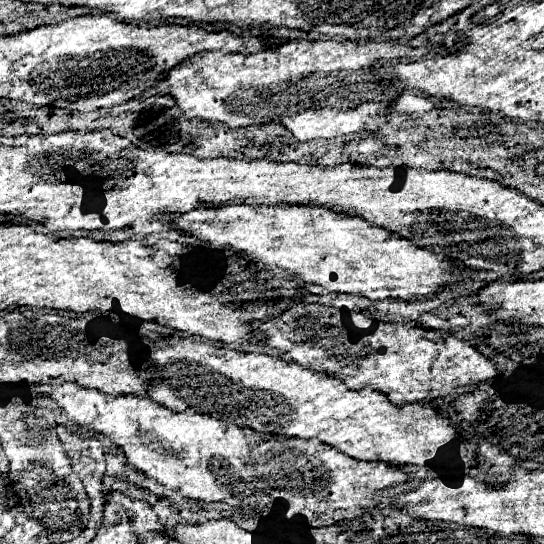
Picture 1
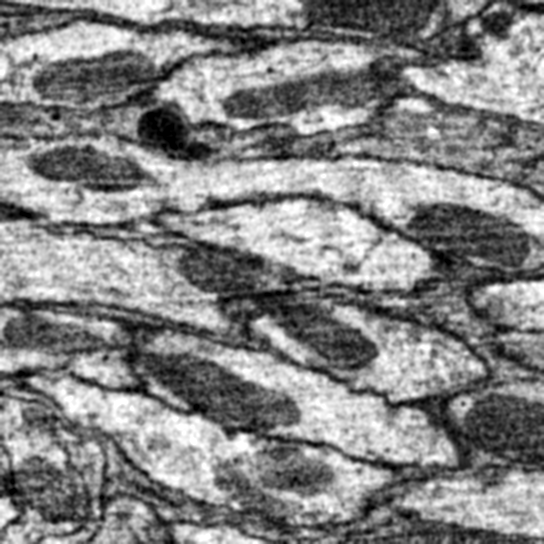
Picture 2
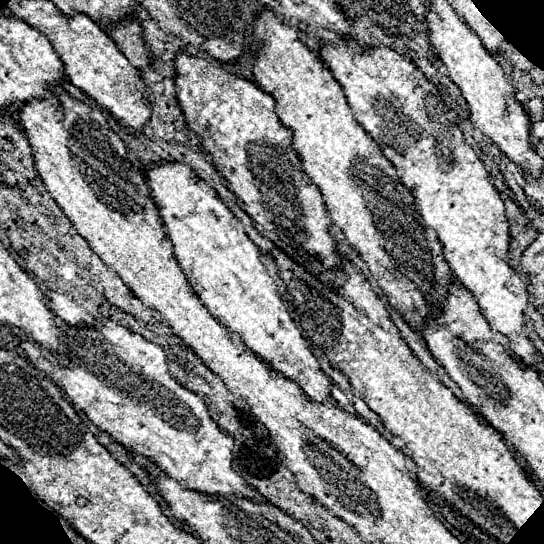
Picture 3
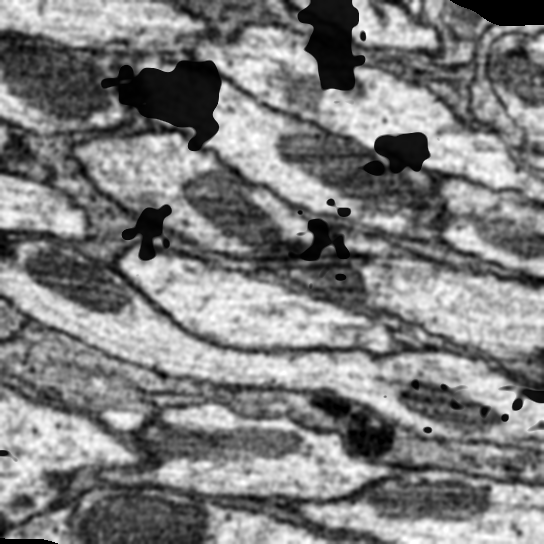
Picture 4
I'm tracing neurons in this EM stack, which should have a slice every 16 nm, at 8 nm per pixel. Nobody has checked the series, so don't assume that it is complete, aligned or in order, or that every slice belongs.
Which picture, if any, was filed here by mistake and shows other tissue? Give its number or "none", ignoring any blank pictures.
none

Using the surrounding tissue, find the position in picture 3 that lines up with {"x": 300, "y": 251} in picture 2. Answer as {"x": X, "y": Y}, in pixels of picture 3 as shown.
{"x": 240, "y": 264}

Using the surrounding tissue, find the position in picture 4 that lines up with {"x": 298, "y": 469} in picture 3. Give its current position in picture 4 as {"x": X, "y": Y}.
{"x": 409, "y": 423}

